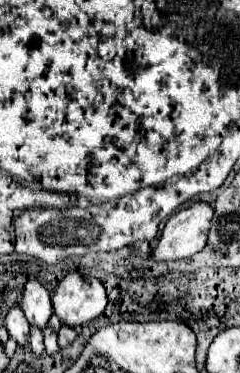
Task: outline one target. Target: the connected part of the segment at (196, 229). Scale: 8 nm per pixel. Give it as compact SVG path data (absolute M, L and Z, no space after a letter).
M197 201L177 211L167 221L153 257L157 261L175 261L189 259L199 253L207 245L213 213L213 205L205 201Z

